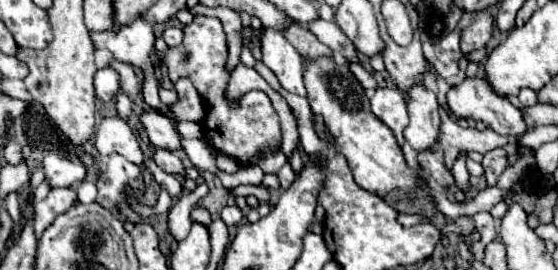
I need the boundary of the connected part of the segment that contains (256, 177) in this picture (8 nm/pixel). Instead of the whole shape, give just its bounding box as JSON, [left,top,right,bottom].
[217,165,264,189]

